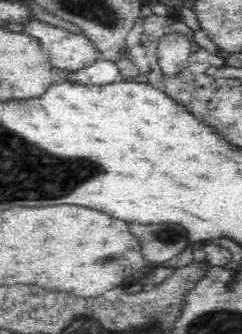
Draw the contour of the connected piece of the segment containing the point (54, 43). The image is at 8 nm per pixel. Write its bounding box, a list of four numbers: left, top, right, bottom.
[24,18,98,72]

